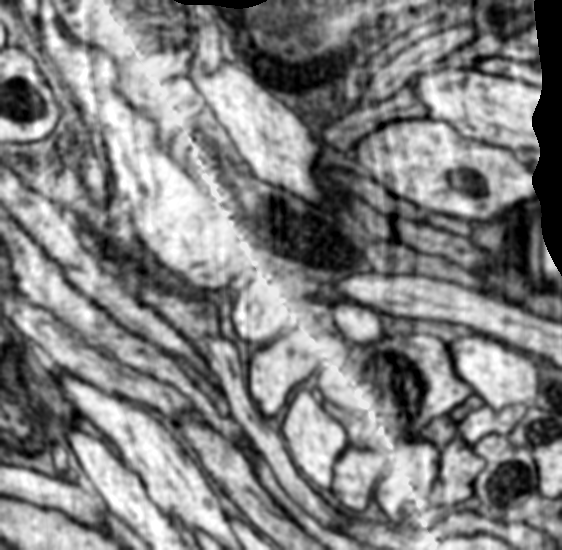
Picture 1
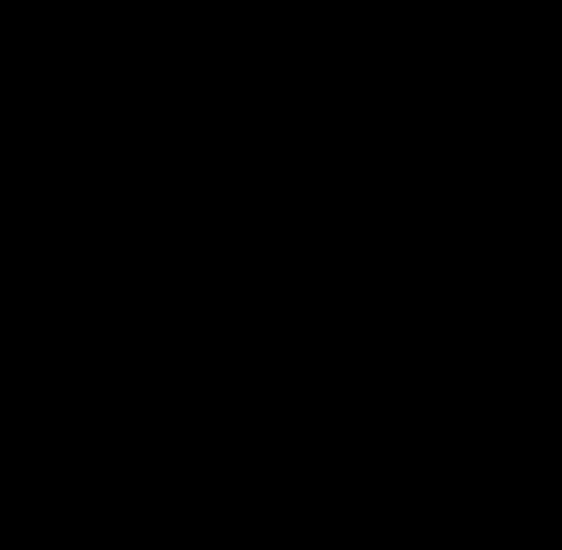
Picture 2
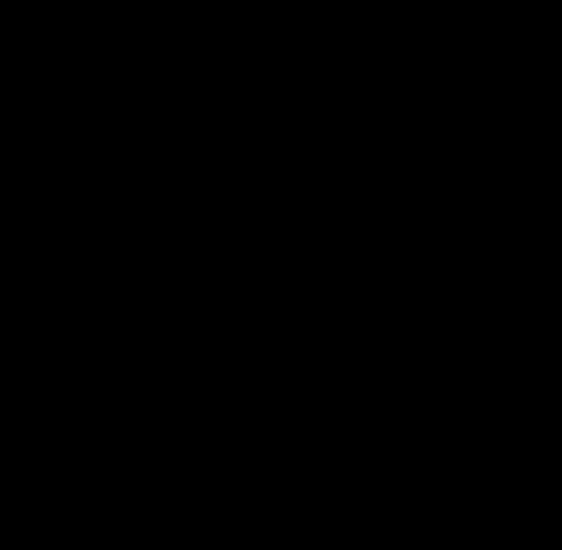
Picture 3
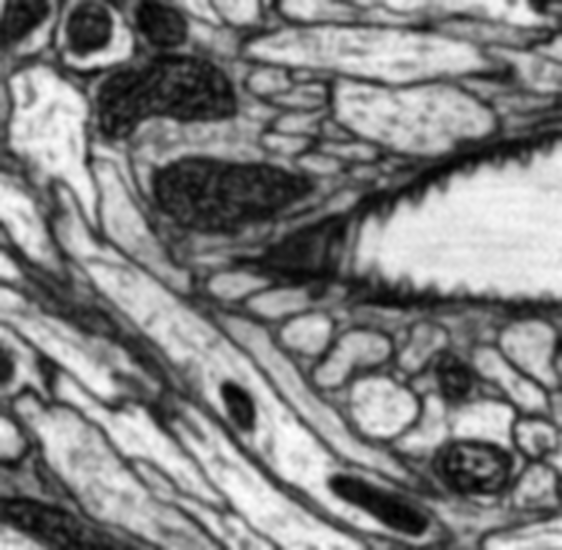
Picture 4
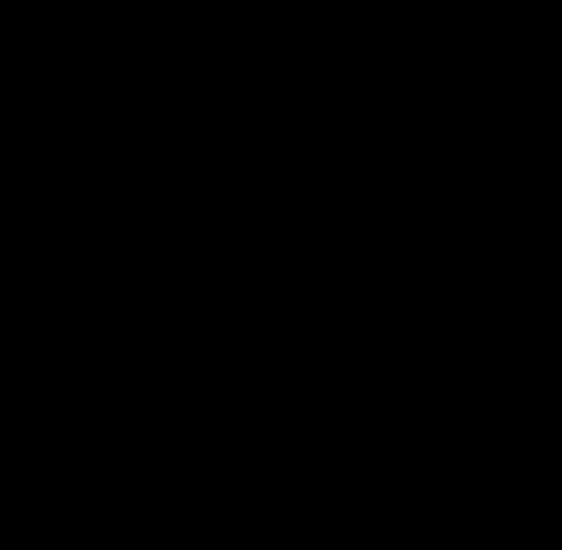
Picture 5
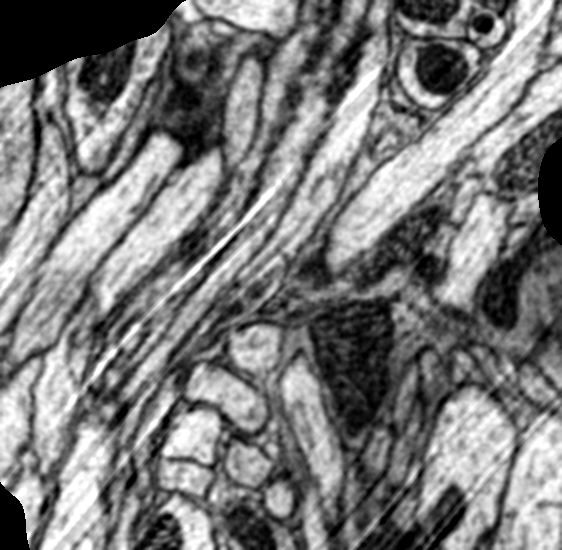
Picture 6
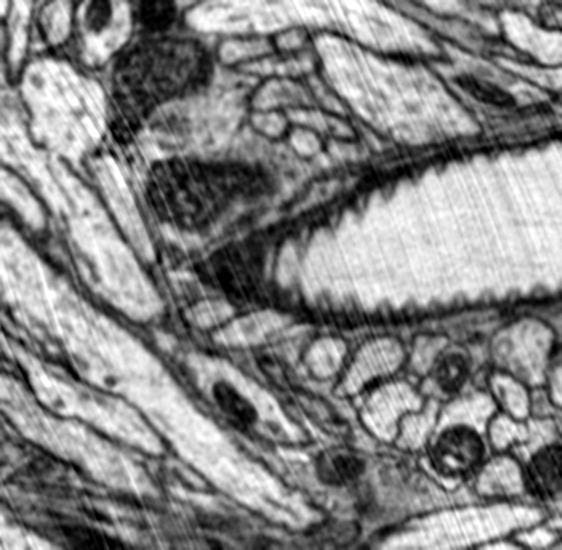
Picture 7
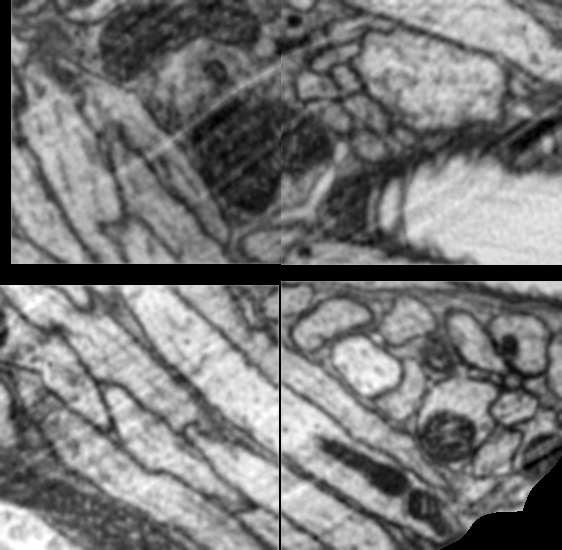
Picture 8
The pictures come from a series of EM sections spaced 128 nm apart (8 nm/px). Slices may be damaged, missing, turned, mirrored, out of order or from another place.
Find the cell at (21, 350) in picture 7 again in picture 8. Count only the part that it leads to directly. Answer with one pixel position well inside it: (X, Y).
(150, 441)

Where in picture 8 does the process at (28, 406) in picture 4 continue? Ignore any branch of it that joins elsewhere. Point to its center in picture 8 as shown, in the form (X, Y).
(79, 445)

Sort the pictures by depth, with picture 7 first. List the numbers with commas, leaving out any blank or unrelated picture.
7, 4, 8, 6, 1

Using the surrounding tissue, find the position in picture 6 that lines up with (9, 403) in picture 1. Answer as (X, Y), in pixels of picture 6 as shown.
(130, 150)

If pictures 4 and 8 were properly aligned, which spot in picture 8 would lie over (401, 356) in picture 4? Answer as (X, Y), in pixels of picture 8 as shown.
(389, 324)

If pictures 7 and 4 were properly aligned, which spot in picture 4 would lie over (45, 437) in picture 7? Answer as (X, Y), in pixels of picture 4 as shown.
(37, 431)

